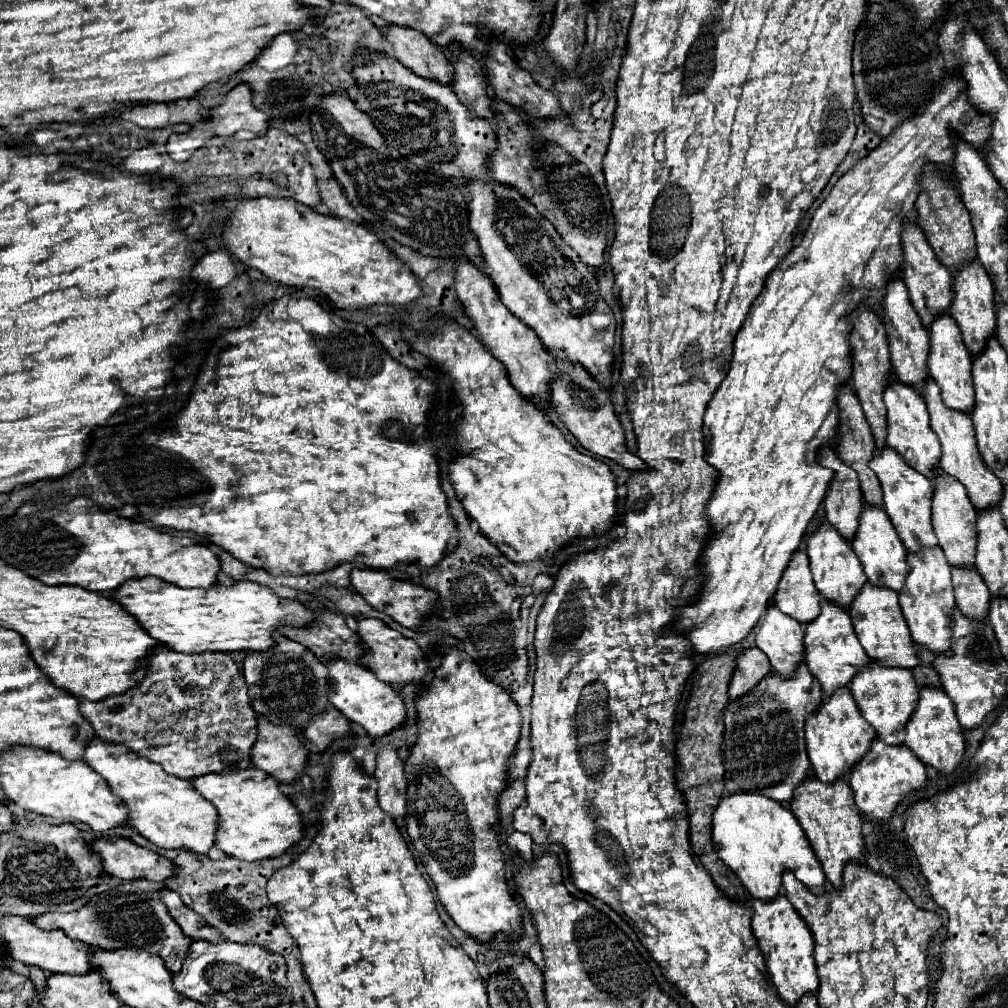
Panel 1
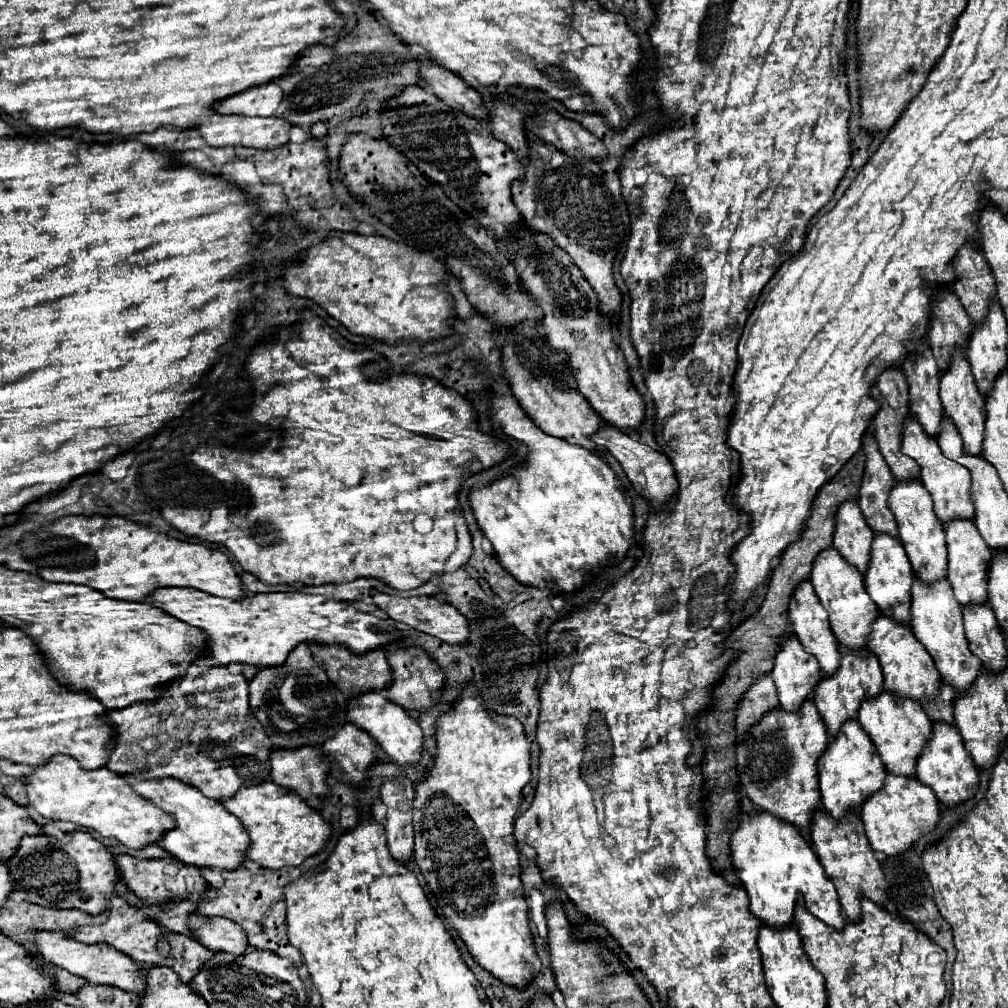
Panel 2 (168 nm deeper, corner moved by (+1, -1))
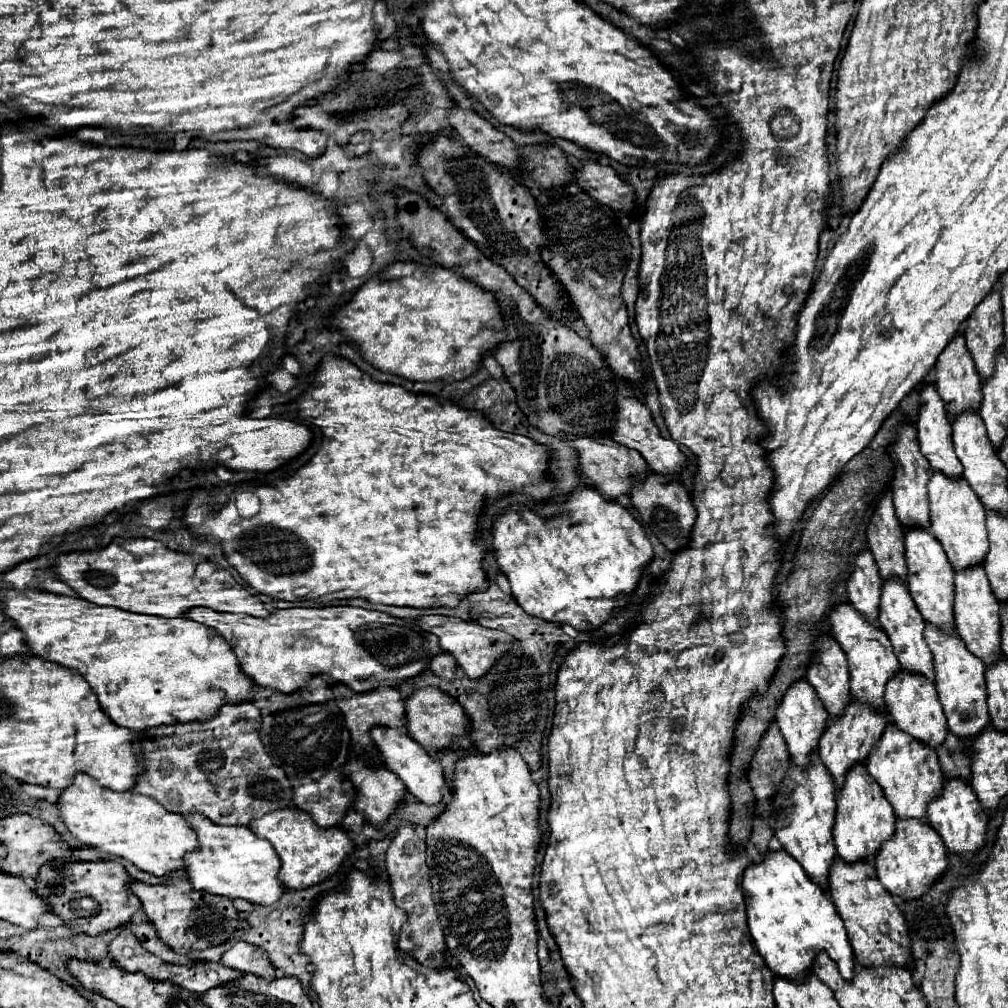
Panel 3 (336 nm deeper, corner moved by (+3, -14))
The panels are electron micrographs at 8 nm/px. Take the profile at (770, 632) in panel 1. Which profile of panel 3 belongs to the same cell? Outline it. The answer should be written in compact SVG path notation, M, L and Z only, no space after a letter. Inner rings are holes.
M796 680L792 682L792 686L784 692L784 696L780 698L778 706L776 706L776 722L780 732L784 734L784 740L788 744L788 752L790 758L798 764L804 766L808 762L808 756L812 750L818 748L818 740L826 728L830 714L824 710L820 698L816 696L816 690L812 690L808 680Z

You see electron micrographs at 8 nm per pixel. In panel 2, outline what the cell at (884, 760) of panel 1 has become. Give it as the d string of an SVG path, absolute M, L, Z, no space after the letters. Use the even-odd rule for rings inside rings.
M886 775L884 789L868 801L864 801L860 817L866 827L866 837L874 851L884 853L886 857L900 857L910 851L910 847L924 835L928 835L938 825L940 815L940 803L930 791L930 787L922 785L916 779L904 779L900 775Z

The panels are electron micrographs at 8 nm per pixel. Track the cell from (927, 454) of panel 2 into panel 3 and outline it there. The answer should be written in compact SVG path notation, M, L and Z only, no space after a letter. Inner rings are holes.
M934 470L928 480L928 500L930 500L930 532L942 544L954 570L982 564L988 552L986 516L984 516L982 502L968 486L968 482L962 476L950 478L940 470Z

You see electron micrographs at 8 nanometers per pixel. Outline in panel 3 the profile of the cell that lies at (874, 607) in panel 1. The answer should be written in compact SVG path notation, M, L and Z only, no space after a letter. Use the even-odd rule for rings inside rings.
M898 670L896 676L888 680L884 698L886 698L888 716L894 718L894 724L900 730L908 732L914 738L920 738L924 744L930 744L932 748L938 746L946 738L946 732L948 732L946 716L942 712L934 684L928 678L924 678L924 674L912 674L908 670Z

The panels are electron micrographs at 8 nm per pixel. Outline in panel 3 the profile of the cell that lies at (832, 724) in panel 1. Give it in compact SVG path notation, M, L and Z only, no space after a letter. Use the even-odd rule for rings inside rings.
M854 764L846 776L842 788L836 792L836 814L834 814L834 842L838 856L846 862L868 860L876 854L880 844L894 834L894 810L884 798L878 782L868 774L864 764Z

